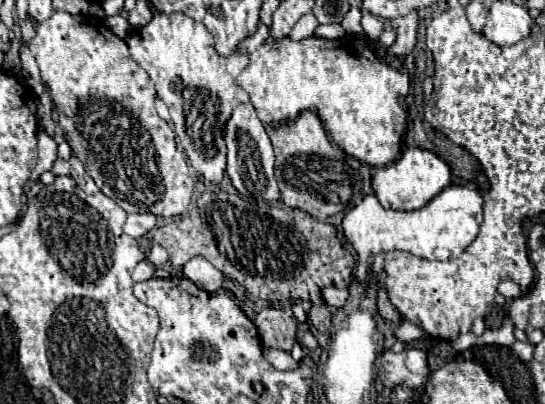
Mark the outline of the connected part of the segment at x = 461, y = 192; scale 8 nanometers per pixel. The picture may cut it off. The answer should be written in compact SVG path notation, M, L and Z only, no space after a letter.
M451 184L441 194L437 194L427 206L413 212L387 210L379 204L375 196L365 196L361 204L347 212L341 228L347 242L359 254L359 262L367 262L369 256L389 250L405 250L427 260L453 260L459 258L465 248L477 238L481 222L481 192L463 184Z

